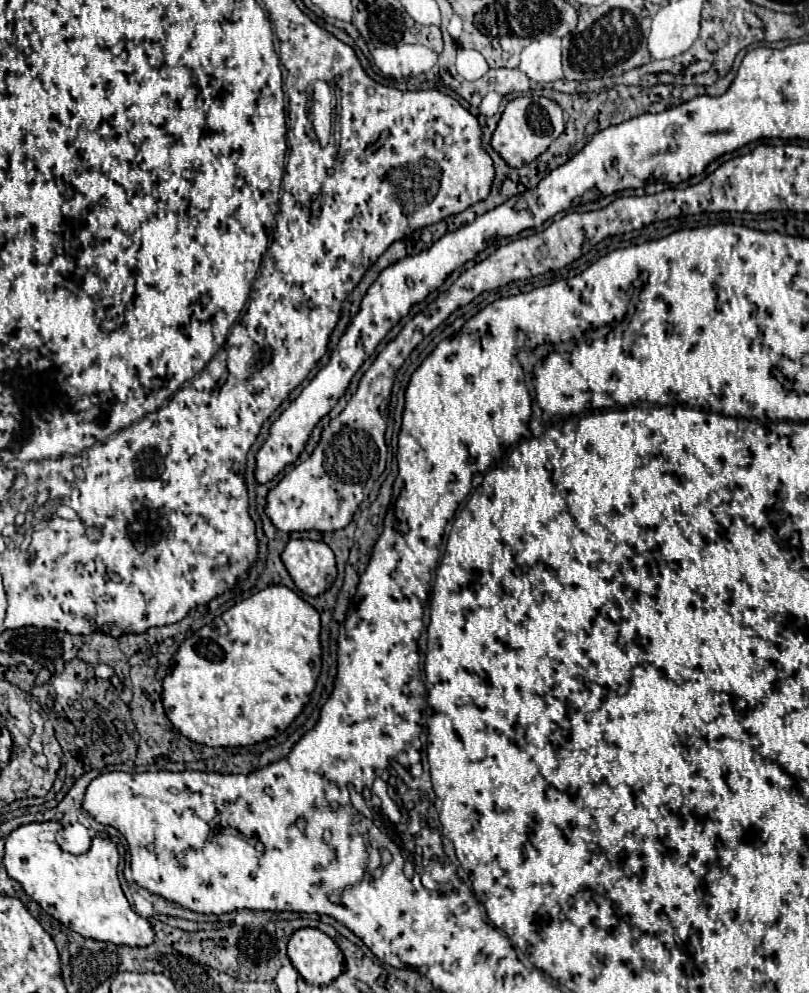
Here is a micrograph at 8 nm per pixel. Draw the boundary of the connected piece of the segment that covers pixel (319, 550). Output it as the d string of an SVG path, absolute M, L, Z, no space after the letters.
M309 538L289 540L281 558L293 582L309 596L323 594L337 578L335 554L325 542Z

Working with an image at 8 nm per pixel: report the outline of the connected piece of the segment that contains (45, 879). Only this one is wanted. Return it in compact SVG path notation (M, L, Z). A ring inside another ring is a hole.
M59 822L27 824L13 830L5 840L3 854L7 874L17 880L47 914L77 934L117 946L149 946L155 932L145 918L133 912L121 890L117 878L117 846L111 840L93 838L91 848L85 854L75 856L61 850L61 846L55 842L55 834L59 830Z

